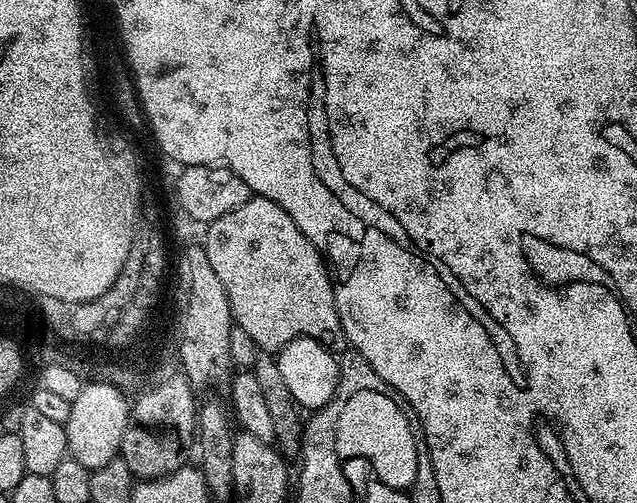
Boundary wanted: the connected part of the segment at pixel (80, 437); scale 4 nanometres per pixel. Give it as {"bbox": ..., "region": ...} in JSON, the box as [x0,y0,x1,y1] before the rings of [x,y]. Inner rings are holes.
{"bbox":[65,381,130,472],"region":[[[104,381],[98,383],[86,382],[81,388],[79,397],[71,403],[71,417],[65,422],[68,458],[79,461],[89,472],[99,469],[99,465],[107,465],[107,461],[118,458],[123,429],[127,429],[129,420],[130,400],[125,400],[120,386]]]}

